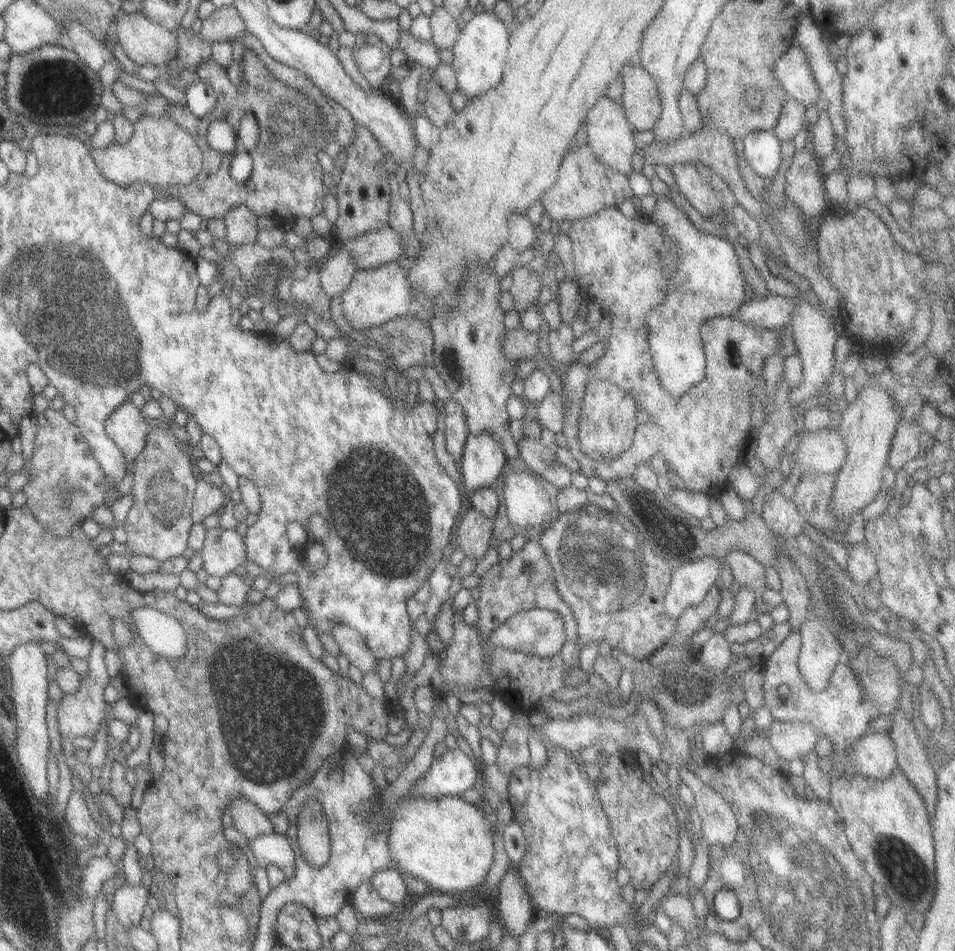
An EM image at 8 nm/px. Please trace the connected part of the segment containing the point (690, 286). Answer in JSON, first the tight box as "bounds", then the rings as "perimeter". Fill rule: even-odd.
{"bounds":[644,195,749,399],"perimeter":[[[662,195],[657,196],[654,211],[650,217],[663,234],[664,244],[674,246],[676,254],[674,271],[666,282],[666,293],[662,299],[653,305],[644,316],[644,328],[646,328],[646,345],[649,346],[649,356],[653,362],[653,368],[657,372],[657,378],[664,394],[668,398],[677,399],[687,393],[693,385],[701,383],[705,372],[704,350],[698,342],[697,328],[706,318],[729,317],[736,308],[743,303],[743,294],[748,294],[749,288],[744,282],[737,255],[731,243],[723,236],[715,236],[703,233],[691,225],[683,211],[670,203]]]}

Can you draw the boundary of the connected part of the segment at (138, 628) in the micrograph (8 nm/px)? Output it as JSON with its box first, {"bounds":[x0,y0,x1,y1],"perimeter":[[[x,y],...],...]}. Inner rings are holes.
{"bounds":[132,607,186,659],"perimeter":[[[156,607],[132,610],[132,629],[154,654],[166,659],[181,657],[186,645],[186,634],[178,620],[165,616]]]}

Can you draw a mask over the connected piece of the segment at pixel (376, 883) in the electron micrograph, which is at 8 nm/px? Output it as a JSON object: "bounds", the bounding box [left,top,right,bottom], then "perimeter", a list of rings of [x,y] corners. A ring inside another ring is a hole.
{"bounds":[368,868,410,909],"perimeter":[[[396,868],[378,871],[368,882],[379,898],[398,909],[410,901],[405,884]]]}

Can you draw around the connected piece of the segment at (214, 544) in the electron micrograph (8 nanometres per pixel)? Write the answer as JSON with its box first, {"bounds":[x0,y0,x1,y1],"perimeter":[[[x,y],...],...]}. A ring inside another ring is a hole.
{"bounds":[198,527,247,578],"perimeter":[[[215,527],[206,532],[203,546],[198,553],[207,577],[223,578],[247,561],[241,530],[223,530]]]}

